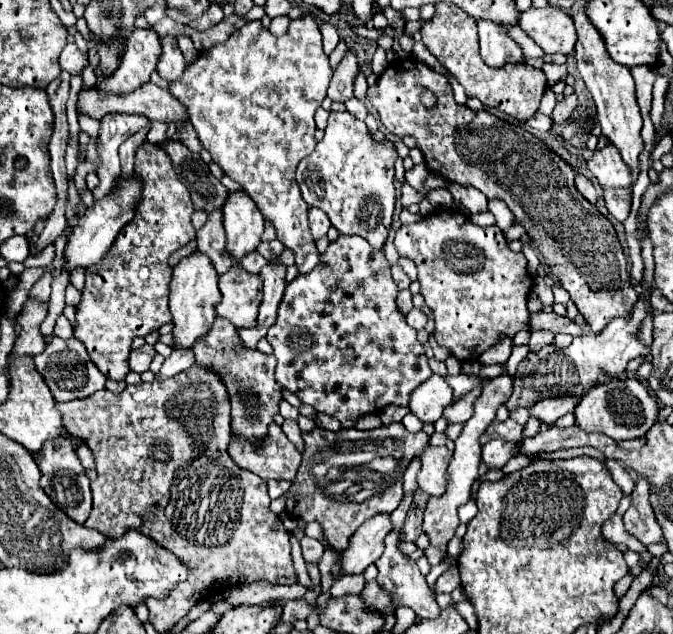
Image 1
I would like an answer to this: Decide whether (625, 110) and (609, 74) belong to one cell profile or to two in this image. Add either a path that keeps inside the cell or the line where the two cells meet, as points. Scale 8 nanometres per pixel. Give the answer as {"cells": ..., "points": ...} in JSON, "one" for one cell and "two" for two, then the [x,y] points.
{"cells":"one","points":[[626,103]]}

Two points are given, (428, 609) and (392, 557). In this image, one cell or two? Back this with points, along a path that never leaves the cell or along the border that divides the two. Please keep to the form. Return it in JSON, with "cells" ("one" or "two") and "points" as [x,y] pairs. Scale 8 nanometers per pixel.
{"cells":"one","points":[[408,581]]}

